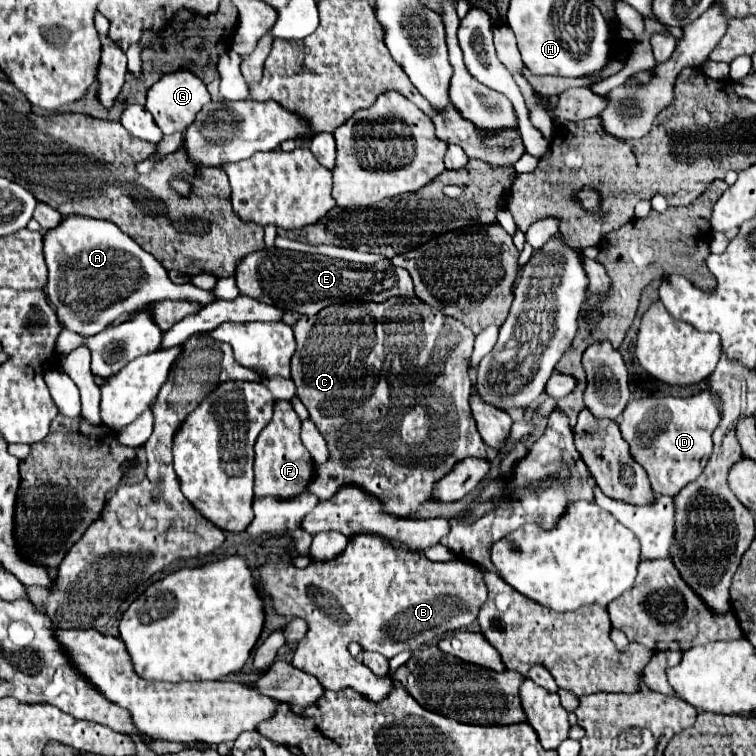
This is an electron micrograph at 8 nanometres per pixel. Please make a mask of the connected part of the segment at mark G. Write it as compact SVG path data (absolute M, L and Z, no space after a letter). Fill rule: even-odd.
M176 71L164 75L158 83L154 83L148 91L146 109L152 113L156 125L162 129L164 135L172 135L176 131L186 131L186 125L190 125L196 117L196 113L210 103L210 93L206 91L206 85L202 79L192 75L190 71Z

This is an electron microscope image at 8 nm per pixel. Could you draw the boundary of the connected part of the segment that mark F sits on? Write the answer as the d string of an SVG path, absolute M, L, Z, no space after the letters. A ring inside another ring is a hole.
M276 401L272 421L262 429L256 441L256 483L254 495L274 495L280 499L288 499L308 487L312 481L314 461L300 439L300 419L294 413L290 401Z

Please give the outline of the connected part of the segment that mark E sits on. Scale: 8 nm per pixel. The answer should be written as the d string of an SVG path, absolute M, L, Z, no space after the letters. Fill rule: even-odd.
M262 249L262 251L246 255L242 265L236 269L236 279L238 279L238 289L242 295L248 295L248 297L264 301L268 305L280 307L282 311L296 311L300 315L316 315L324 307L334 305L334 303L344 303L344 301L382 303L392 295L400 295L400 297L414 295L414 285L412 285L408 271L400 269L400 267L392 267L390 263L362 265L362 263L348 263L348 261L338 261L338 259L330 259L330 257L314 257L308 253L284 251L284 249L268 249L268 251Z

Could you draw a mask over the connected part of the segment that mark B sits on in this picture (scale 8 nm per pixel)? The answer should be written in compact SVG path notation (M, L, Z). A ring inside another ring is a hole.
M360 533L350 537L348 547L336 559L322 563L314 561L306 569L296 569L288 561L266 563L264 567L260 567L260 579L274 601L276 613L298 615L308 621L310 629L294 650L292 665L316 677L324 689L342 691L348 687L356 693L362 693L362 697L374 703L386 699L394 683L388 675L372 675L372 671L364 667L364 663L358 663L348 653L348 645L352 641L358 641L362 649L366 649L366 639L378 639L378 635L416 635L416 639L432 643L436 641L436 637L440 639L448 631L458 631L472 625L472 621L478 617L482 603L486 601L484 575L474 565L466 565L460 559L434 563L422 553L410 553L410 549L402 549L402 545L394 545L384 537L372 533Z

